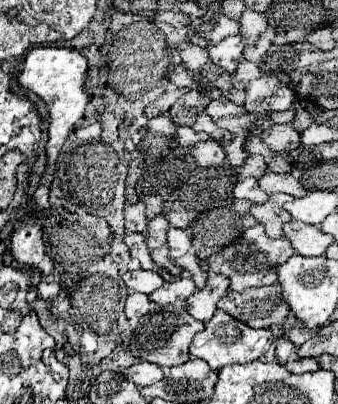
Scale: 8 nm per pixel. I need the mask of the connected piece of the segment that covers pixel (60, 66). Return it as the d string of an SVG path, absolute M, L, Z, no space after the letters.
M38 46L30 50L24 58L24 68L18 76L18 84L36 96L40 96L46 104L48 110L48 142L46 142L46 170L42 174L42 180L32 196L34 212L44 210L44 198L48 198L50 182L52 182L52 168L54 160L68 138L68 132L72 126L84 116L86 108L86 92L84 92L84 80L86 80L86 70L88 70L88 60L78 52L70 48L48 48L48 46Z

